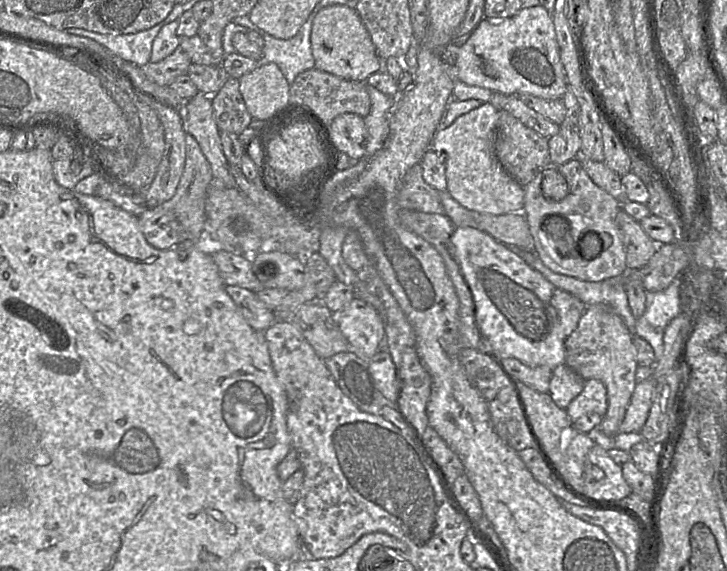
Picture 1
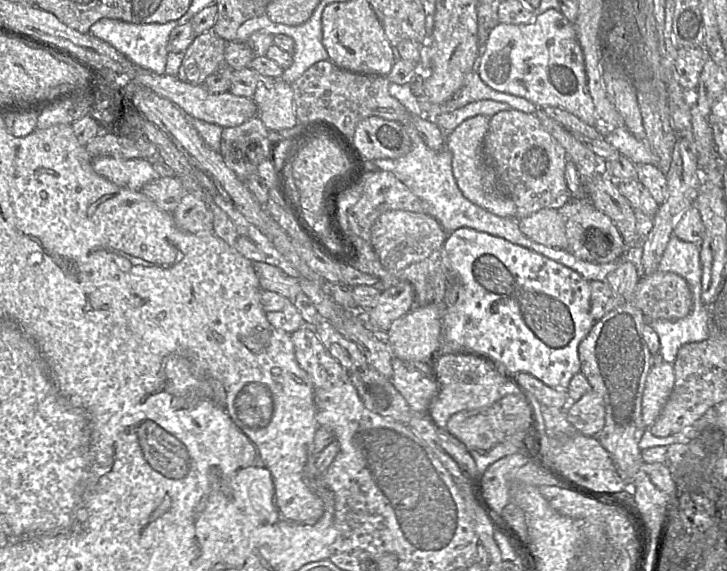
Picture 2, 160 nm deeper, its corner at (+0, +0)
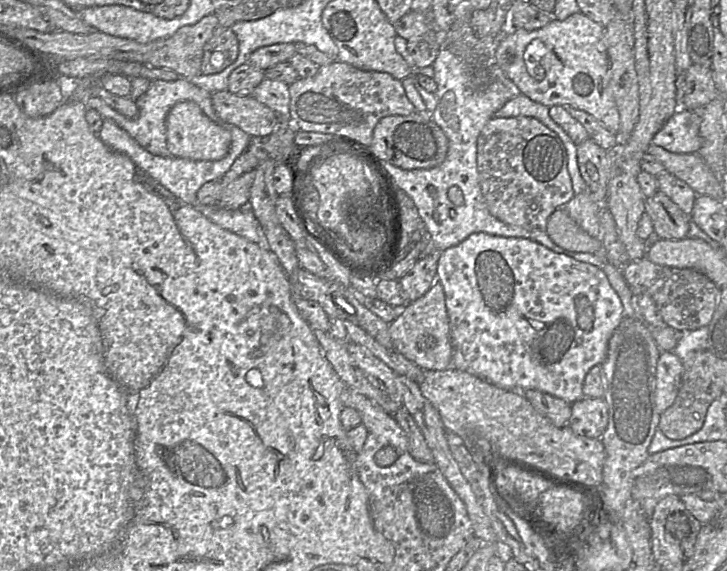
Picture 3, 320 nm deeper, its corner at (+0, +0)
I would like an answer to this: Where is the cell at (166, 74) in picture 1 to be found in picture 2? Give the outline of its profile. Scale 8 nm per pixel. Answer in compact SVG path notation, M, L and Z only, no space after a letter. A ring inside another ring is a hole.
M212 30L197 35L183 54L177 78L189 84L203 84L205 79L225 66L226 41Z

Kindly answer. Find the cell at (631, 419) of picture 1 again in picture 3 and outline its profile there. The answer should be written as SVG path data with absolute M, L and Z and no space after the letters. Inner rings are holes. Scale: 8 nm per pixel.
M673 351L661 352L657 369L654 401L659 414L675 401L680 389L683 361Z

